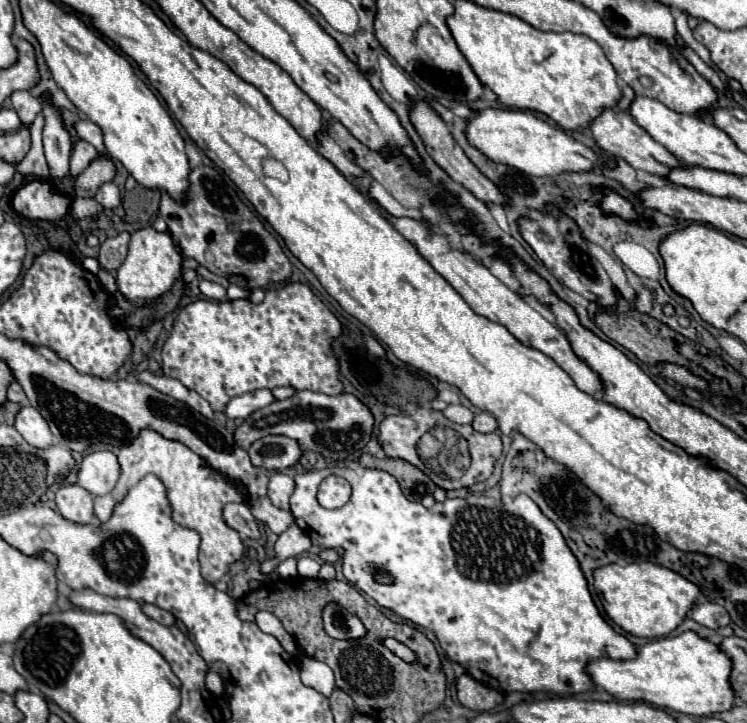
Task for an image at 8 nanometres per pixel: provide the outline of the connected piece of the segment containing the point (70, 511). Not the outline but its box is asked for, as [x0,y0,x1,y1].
[55,484,93,524]

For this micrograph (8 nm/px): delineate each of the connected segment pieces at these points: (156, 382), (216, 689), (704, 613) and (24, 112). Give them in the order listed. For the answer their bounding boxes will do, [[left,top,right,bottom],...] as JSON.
[[133,370,211,416],[207,672,225,696],[691,602,731,628],[11,90,41,124]]

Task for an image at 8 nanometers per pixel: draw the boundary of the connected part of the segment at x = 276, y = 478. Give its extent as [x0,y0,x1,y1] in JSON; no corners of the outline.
[267,472,295,510]

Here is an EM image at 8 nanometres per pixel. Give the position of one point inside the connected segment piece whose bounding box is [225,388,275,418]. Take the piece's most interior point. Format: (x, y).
(240, 407)

